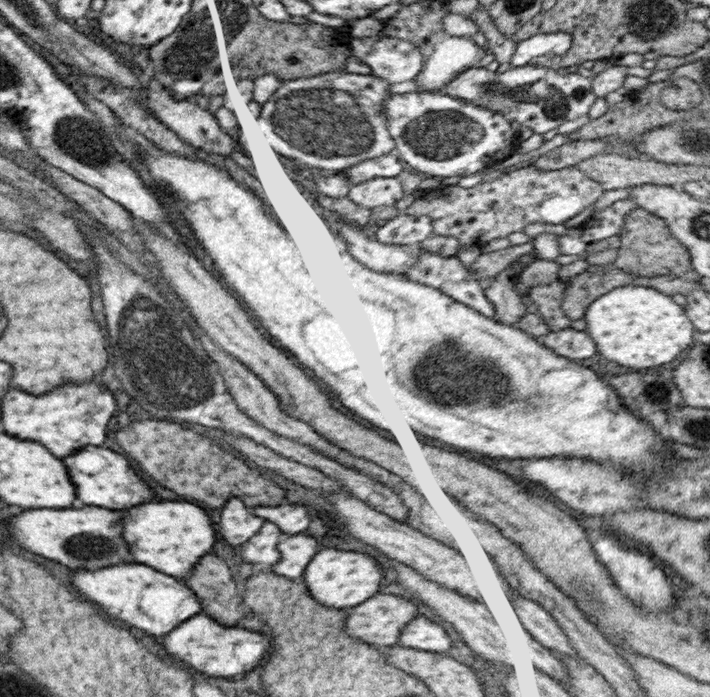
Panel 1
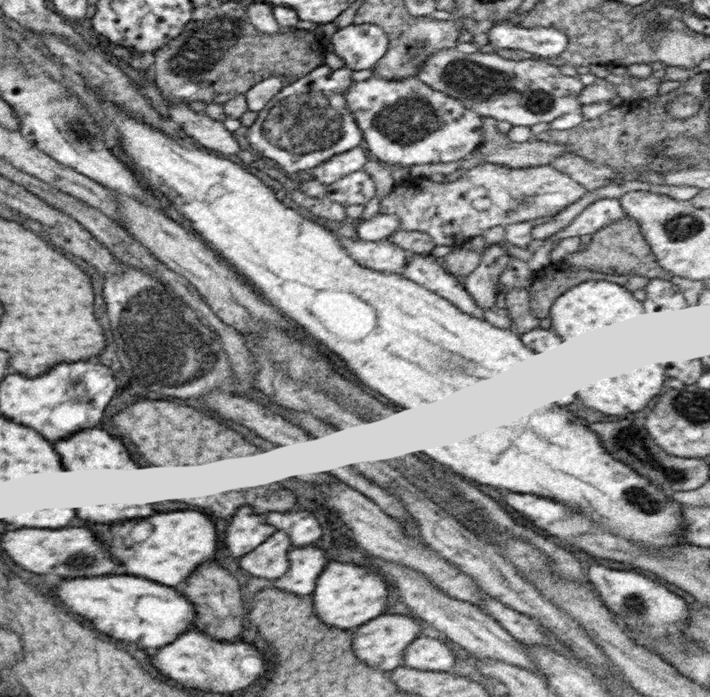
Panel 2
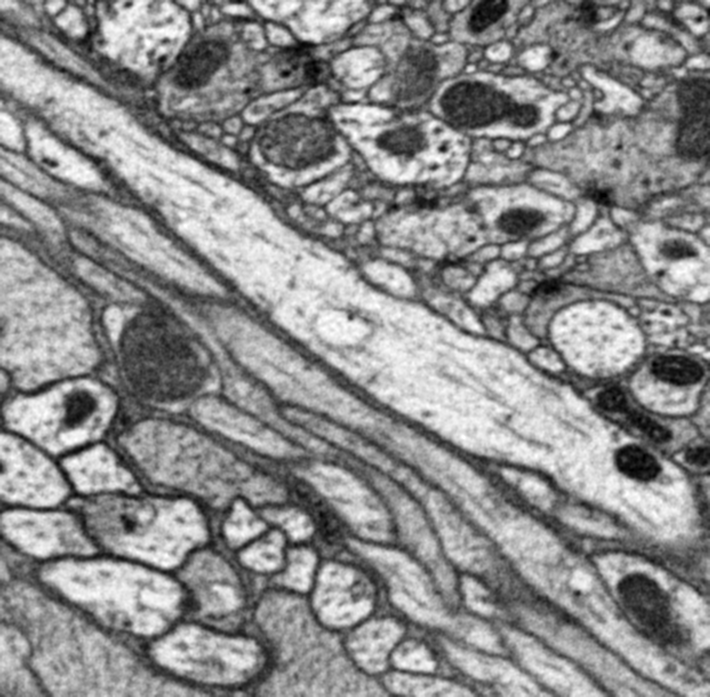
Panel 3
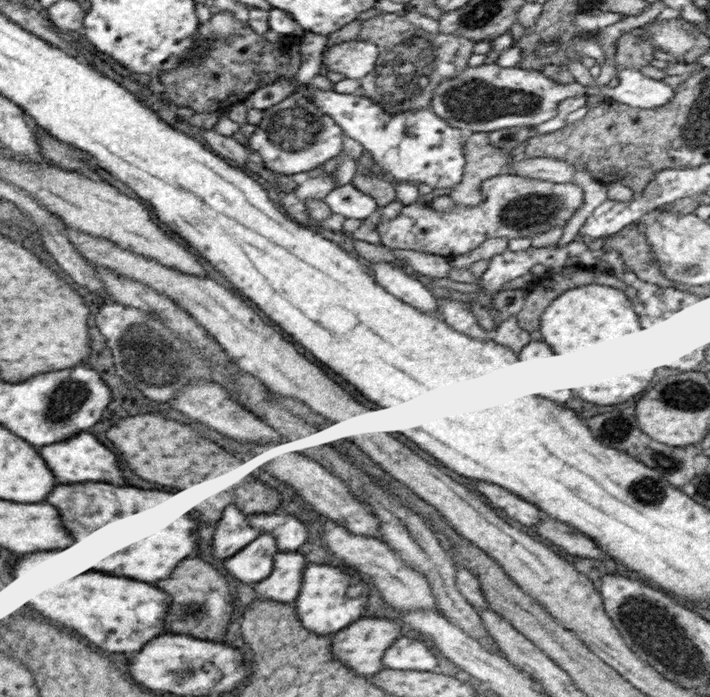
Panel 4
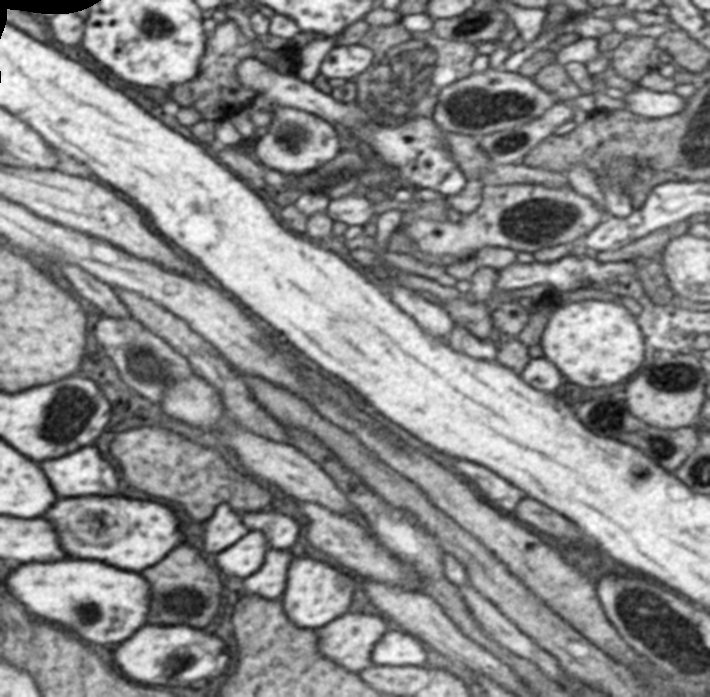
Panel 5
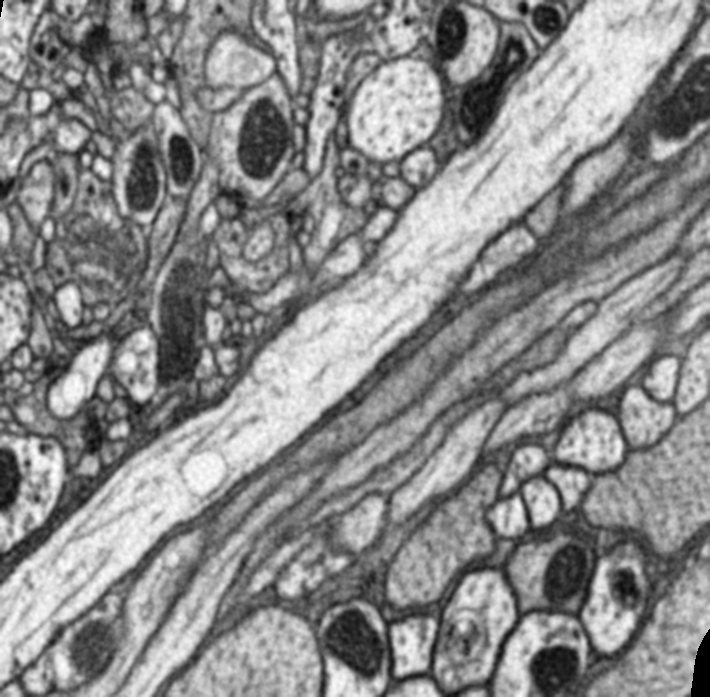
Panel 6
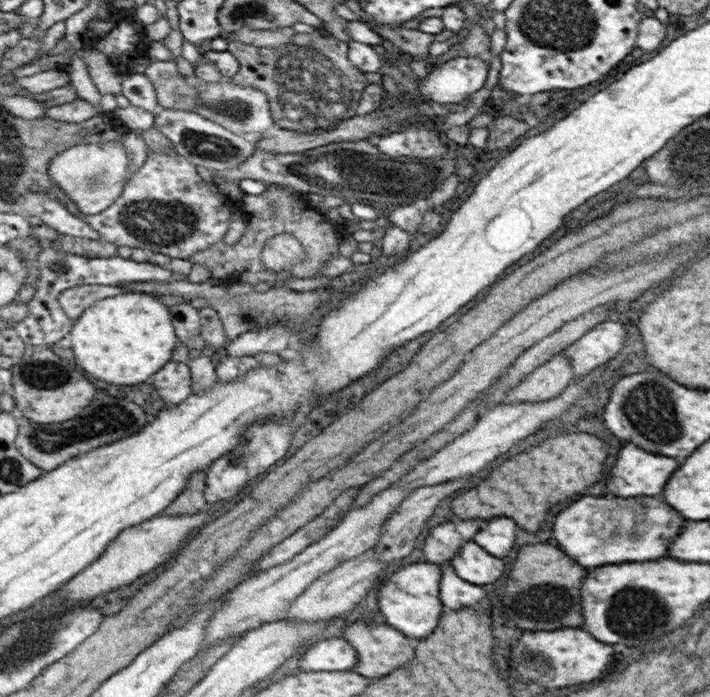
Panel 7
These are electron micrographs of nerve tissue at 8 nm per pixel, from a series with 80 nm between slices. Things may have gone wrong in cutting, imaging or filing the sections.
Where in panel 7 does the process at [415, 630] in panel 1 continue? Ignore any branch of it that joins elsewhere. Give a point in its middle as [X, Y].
[335, 655]

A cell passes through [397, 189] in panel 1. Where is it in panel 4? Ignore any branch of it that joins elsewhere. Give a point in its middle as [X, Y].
[348, 200]

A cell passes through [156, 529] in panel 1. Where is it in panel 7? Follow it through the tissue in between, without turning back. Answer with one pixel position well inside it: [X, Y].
[596, 531]

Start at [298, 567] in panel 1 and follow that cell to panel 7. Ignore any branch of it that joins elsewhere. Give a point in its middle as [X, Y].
[455, 593]

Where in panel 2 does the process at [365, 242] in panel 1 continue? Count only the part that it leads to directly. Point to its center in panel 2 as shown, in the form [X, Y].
[382, 255]

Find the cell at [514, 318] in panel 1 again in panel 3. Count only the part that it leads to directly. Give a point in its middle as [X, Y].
[503, 274]

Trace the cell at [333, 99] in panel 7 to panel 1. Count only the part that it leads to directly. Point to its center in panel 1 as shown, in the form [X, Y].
[446, 57]

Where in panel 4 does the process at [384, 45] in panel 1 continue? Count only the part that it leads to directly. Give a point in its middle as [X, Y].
[353, 60]

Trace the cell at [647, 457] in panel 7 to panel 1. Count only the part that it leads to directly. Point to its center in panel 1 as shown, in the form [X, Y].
[102, 478]

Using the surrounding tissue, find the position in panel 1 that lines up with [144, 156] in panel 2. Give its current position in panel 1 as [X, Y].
[141, 161]

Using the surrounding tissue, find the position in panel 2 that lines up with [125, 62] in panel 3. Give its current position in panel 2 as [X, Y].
[125, 46]

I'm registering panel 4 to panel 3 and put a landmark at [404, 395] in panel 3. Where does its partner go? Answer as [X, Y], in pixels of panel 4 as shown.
[391, 389]

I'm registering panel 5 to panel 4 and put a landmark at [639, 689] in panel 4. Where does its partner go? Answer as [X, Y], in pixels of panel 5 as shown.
[633, 673]

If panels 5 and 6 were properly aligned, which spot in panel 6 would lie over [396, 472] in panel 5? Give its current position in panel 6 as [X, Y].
[484, 334]

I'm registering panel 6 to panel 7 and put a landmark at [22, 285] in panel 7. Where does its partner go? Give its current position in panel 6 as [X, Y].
[360, 6]

